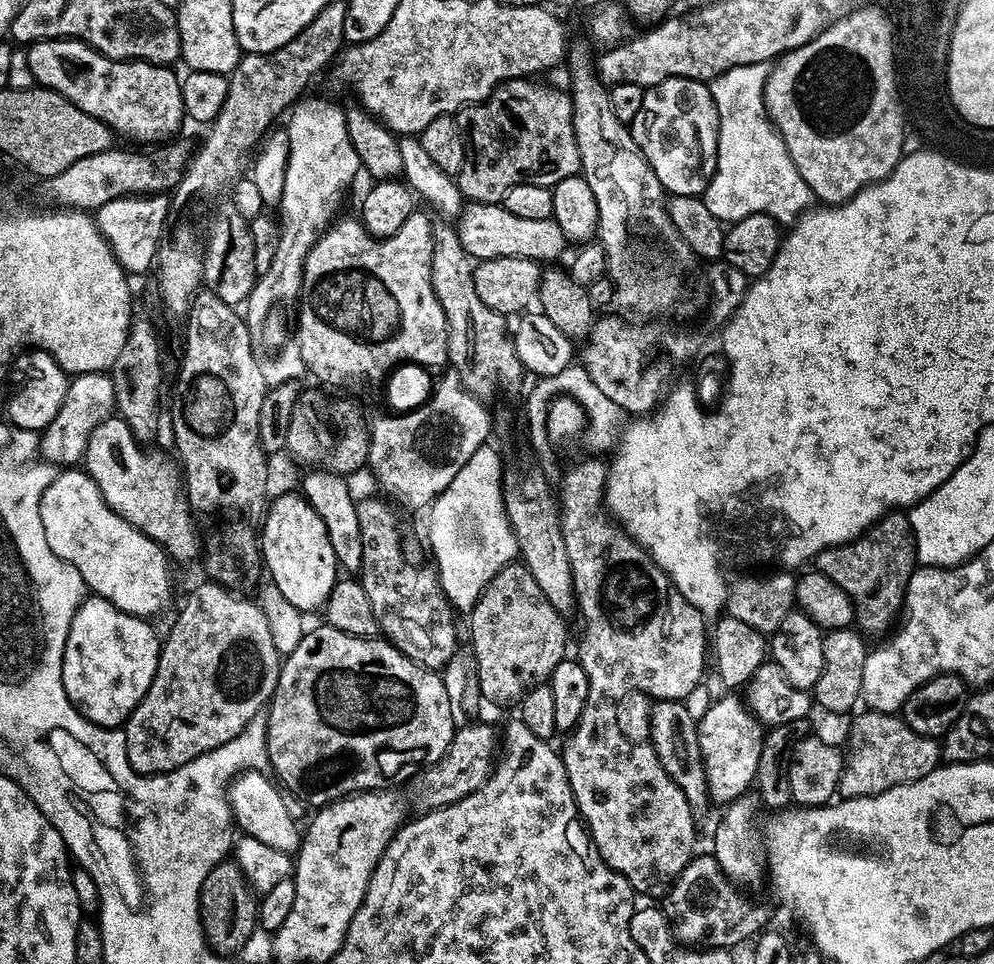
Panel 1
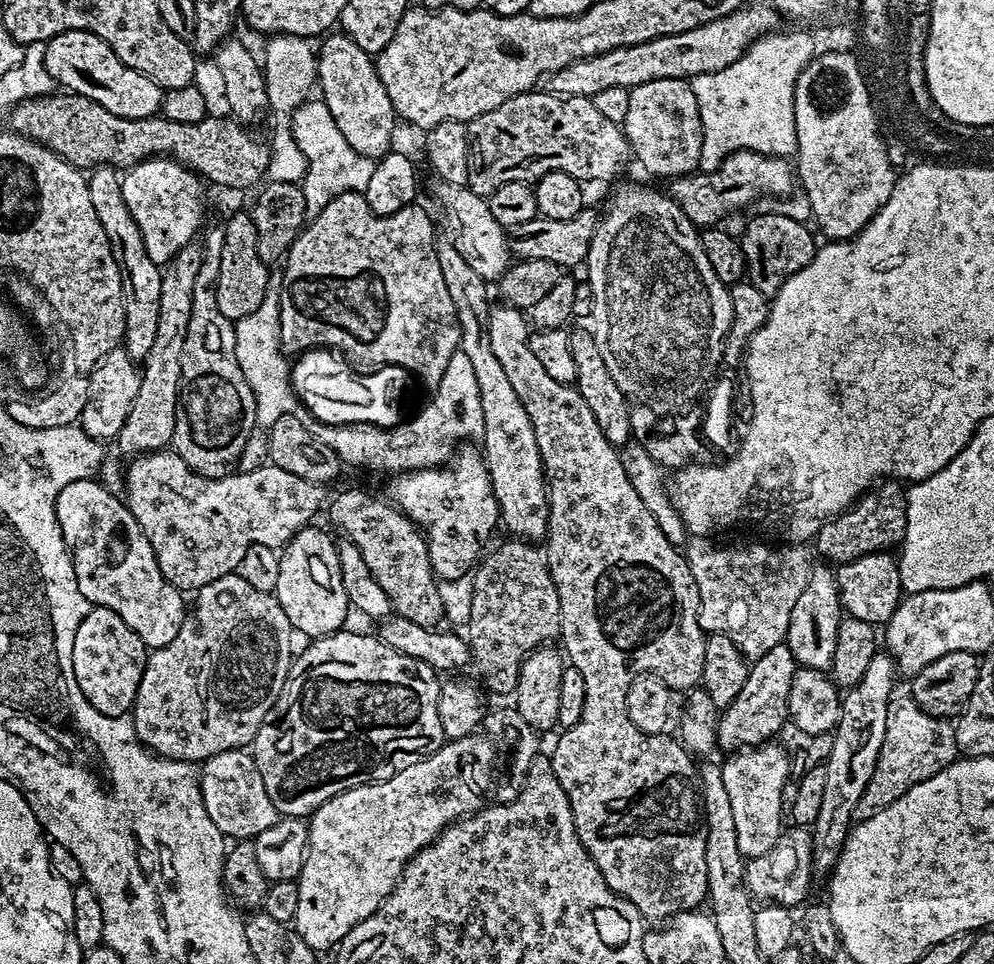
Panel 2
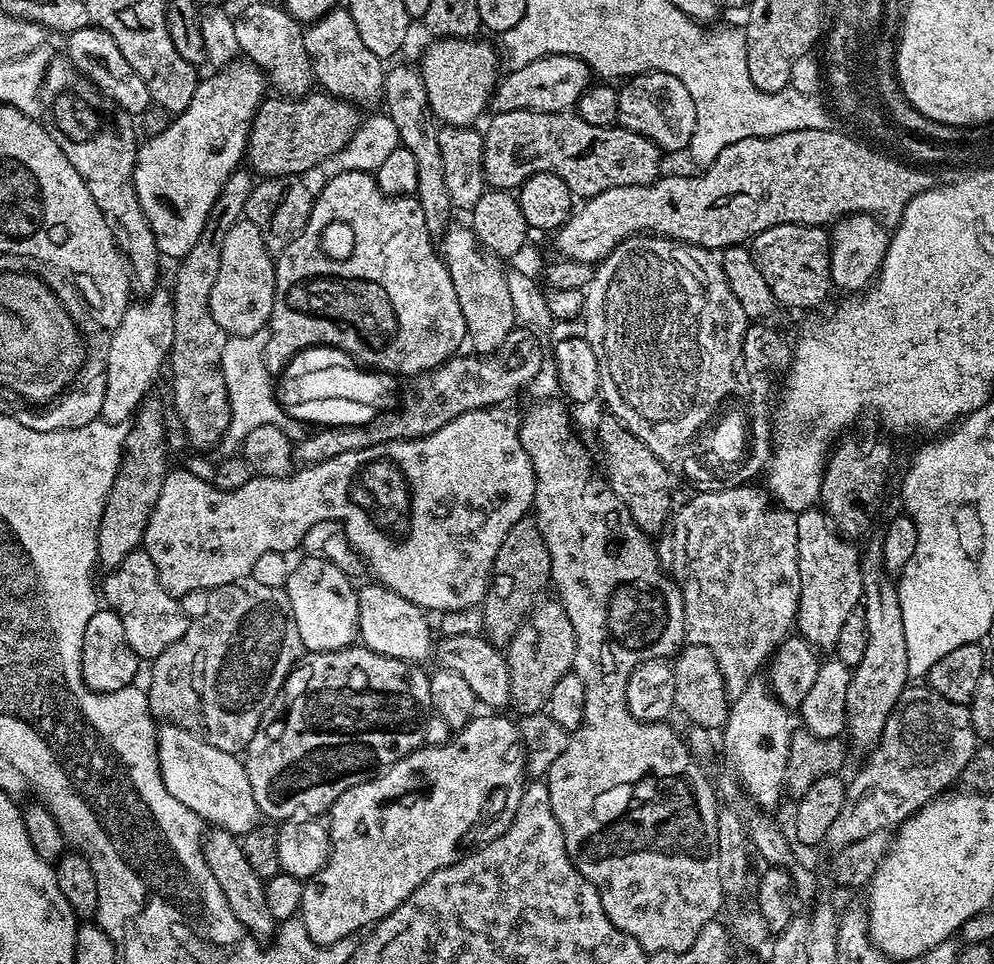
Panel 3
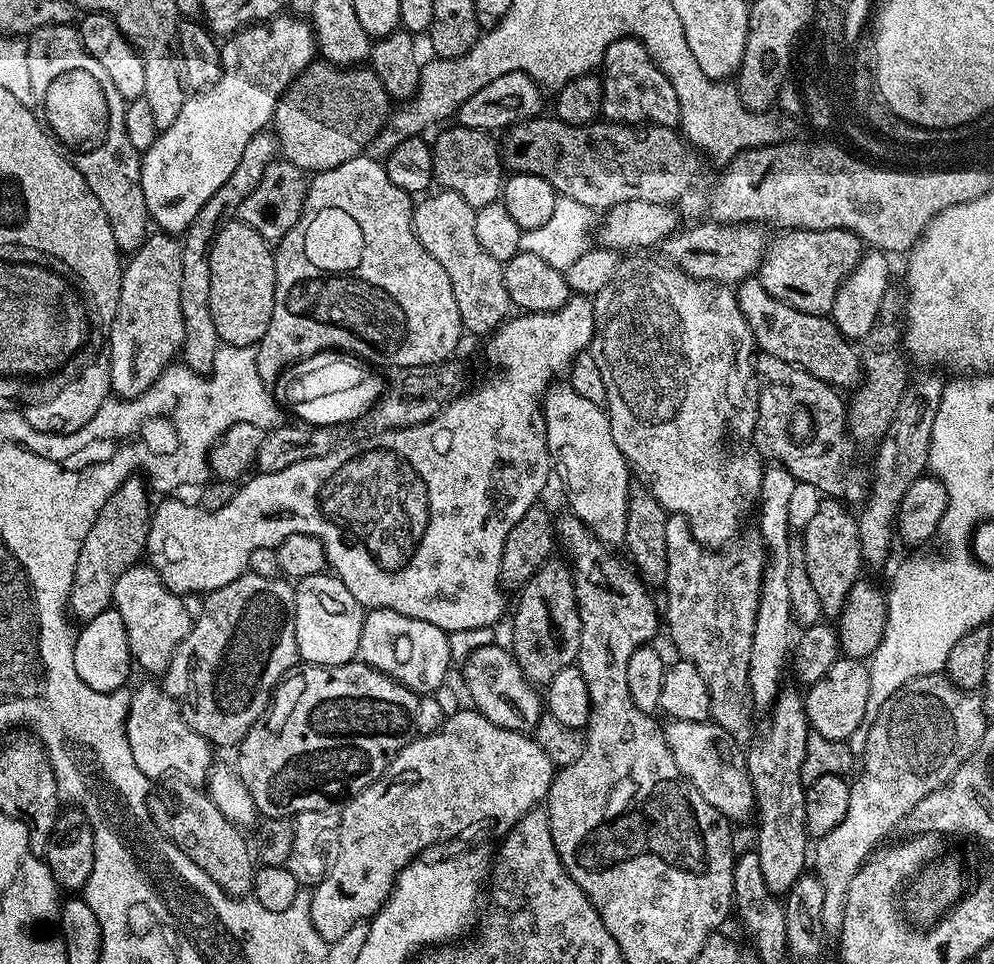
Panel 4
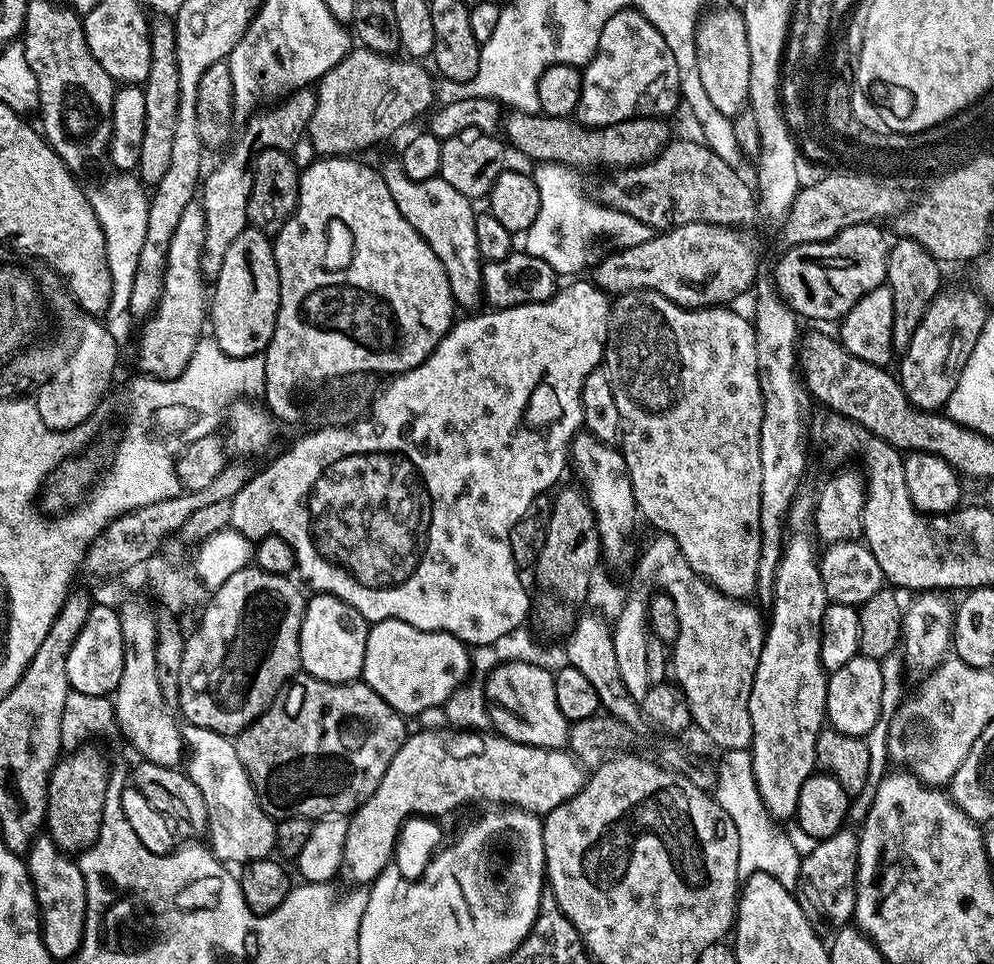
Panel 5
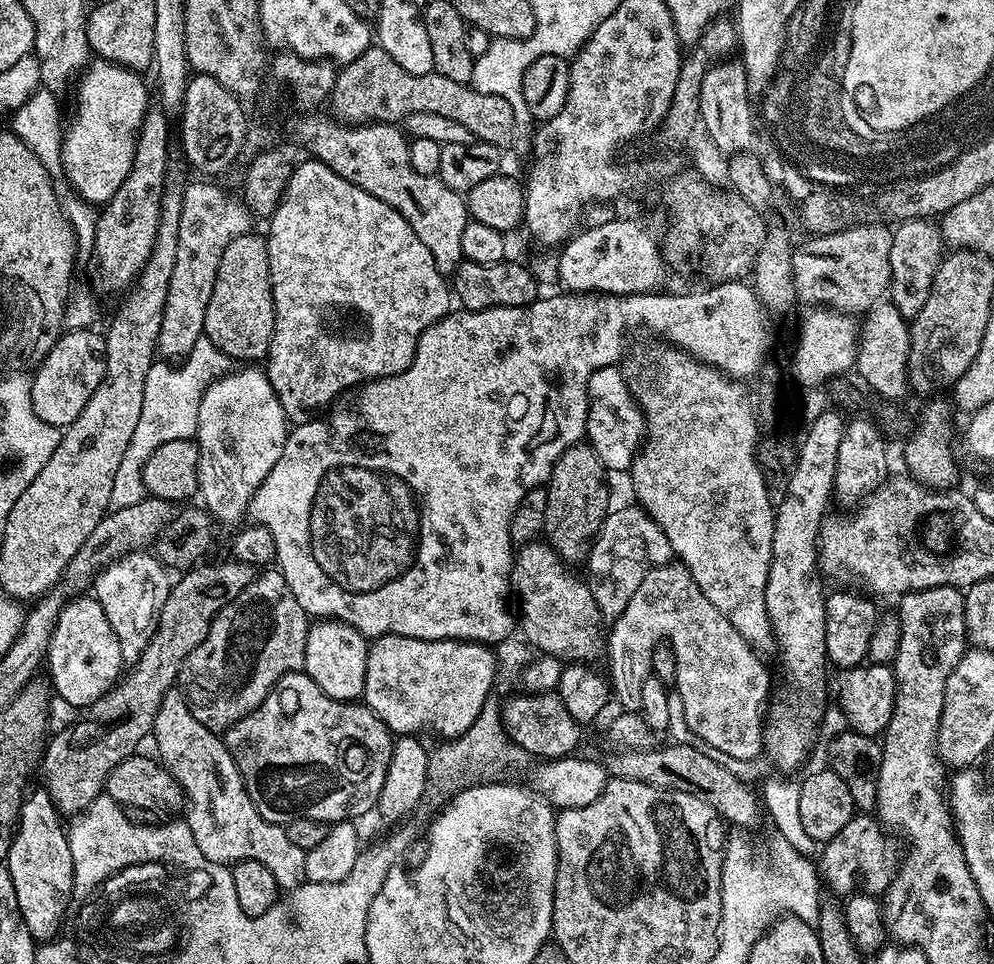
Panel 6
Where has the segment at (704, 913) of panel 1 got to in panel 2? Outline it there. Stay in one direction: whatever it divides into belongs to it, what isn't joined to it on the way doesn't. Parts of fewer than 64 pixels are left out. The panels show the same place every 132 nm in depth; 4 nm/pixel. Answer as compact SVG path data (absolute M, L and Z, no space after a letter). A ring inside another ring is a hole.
M804 826L785 827L778 842L774 842L766 854L751 857L744 866L744 885L756 902L771 902L784 908L799 909L808 900L808 887L812 883L812 833Z

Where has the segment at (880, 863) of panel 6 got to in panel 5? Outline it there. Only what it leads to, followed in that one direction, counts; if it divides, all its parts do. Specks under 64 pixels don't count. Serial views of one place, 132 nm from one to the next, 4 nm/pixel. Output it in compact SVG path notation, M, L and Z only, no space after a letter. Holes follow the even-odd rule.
M841 830L830 838L819 841L815 849L800 861L798 896L809 917L817 921L825 920L832 930L845 927L854 914L856 897L856 845L858 836L855 831Z

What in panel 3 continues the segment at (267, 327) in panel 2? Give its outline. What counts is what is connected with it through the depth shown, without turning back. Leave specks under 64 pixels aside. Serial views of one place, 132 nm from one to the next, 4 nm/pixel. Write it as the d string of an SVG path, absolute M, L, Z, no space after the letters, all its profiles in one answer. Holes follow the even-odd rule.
M267 331L249 336L229 336L222 350L220 371L224 373L228 401L232 407L232 421L223 439L225 445L243 445L246 434L250 434L250 430L258 430L258 426L270 426L271 424L285 432L289 440L293 442L300 440L300 429L304 427L304 424L289 416L285 408L280 405L277 393L274 391L273 377L264 361L268 338Z

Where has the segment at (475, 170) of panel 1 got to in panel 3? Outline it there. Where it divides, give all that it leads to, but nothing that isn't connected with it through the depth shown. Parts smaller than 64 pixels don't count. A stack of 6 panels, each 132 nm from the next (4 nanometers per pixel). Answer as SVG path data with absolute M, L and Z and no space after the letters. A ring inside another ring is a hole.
M510 110L509 112L498 112L491 117L493 120L489 122L488 128L483 129L484 134L484 179L493 189L496 190L516 190L524 183L526 178L530 178L539 172L553 172L558 174L558 178L562 178L562 182L566 182L566 186L570 186L573 197L587 198L589 196L597 196L602 194L602 190L610 190L614 186L646 186L652 184L655 180L659 180L662 175L660 169L660 156L662 157L662 149L660 149L652 140L647 140L645 136L638 132L631 132L629 128L613 126L590 126L590 122L582 122L582 118L577 116L575 111L567 112L531 112L530 110Z

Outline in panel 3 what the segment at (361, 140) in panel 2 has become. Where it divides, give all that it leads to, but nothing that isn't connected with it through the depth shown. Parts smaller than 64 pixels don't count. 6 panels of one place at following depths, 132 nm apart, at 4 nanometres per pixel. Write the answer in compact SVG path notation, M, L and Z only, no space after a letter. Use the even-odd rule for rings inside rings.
M347 7L331 8L322 18L311 21L303 31L305 48L312 62L313 77L323 91L337 96L339 100L349 100L357 106L381 103L385 61L375 56L362 42L358 26L354 26L354 18L350 18Z

